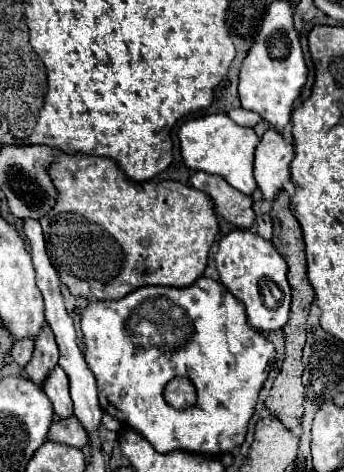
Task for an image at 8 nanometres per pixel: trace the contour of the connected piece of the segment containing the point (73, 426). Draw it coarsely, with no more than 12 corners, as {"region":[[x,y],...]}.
{"region":[[75,417],[51,423],[49,441],[85,447],[85,429]]}

